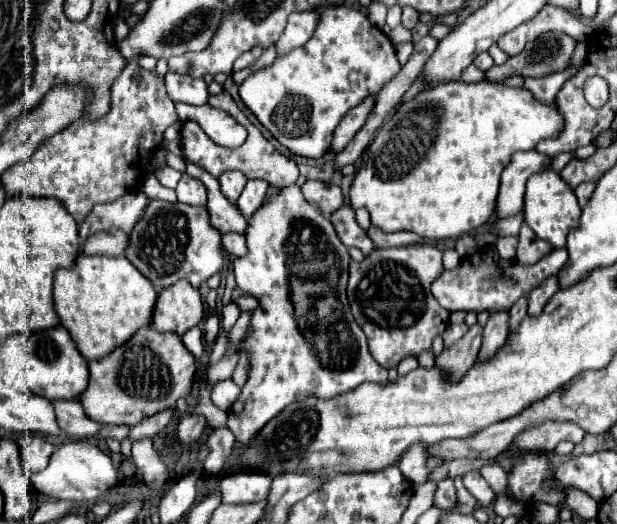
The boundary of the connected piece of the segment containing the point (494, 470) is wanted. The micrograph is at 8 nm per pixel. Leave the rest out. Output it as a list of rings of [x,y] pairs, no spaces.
[[[491,463],[491,465],[483,465],[481,469],[481,475],[485,477],[485,481],[489,483],[491,489],[495,489],[497,495],[507,495],[509,499],[515,501],[513,495],[509,495],[509,489],[507,489],[507,473],[503,467],[499,467],[497,463]]]

